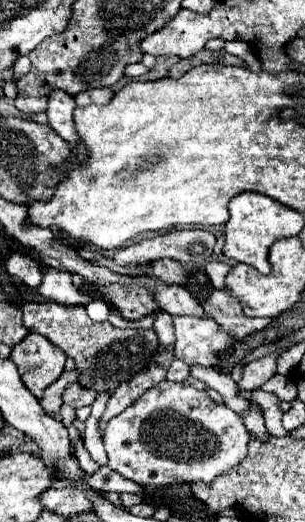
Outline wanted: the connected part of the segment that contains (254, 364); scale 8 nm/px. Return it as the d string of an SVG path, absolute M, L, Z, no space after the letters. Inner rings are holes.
M275 351L271 355L265 355L257 361L251 361L243 367L243 375L241 375L241 381L237 383L237 389L241 393L245 391L251 391L251 389L259 389L265 381L269 381L273 375L275 375L275 359L281 351Z

